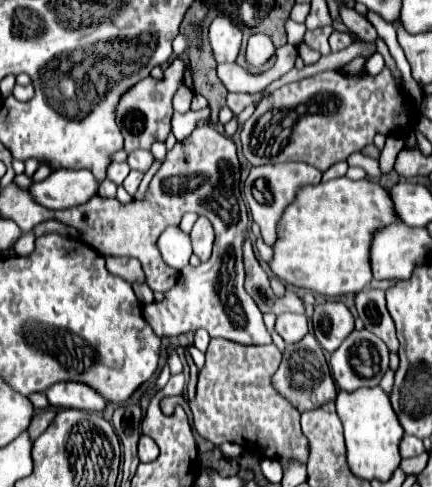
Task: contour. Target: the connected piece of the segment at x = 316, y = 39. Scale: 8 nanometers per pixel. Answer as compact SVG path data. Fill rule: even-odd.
M323 26L323 28L317 28L317 30L307 30L305 32L305 44L313 50L317 50L321 56L327 56L331 54L331 48L329 48L329 34L333 32L333 26Z

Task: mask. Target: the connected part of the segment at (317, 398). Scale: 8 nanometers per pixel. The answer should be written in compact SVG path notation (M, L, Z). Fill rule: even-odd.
M307 334L299 344L291 344L283 350L283 360L281 366L277 370L277 374L273 376L273 386L299 410L311 410L317 408L321 404L325 404L327 400L335 400L337 396L337 388L335 382L331 378L329 366L325 362L323 356L323 348L317 342L317 338L313 334Z

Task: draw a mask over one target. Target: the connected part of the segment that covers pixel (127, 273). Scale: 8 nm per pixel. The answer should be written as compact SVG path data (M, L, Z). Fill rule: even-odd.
M105 258L105 260L107 260L109 272L113 272L115 276L121 276L129 284L145 282L145 274L141 270L139 260L135 260L135 258Z

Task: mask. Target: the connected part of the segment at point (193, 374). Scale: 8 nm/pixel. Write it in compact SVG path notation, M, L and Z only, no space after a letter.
M187 349L185 350L185 357L189 366L189 379L187 382L187 396L190 400L194 399L196 395L196 386L198 381L198 369L193 362L192 357L188 353Z

